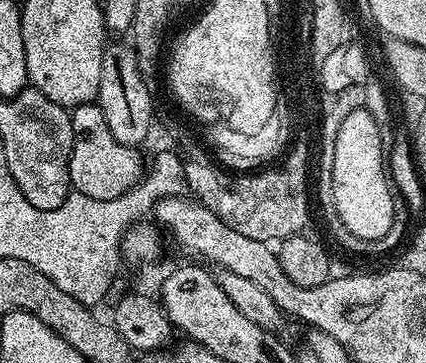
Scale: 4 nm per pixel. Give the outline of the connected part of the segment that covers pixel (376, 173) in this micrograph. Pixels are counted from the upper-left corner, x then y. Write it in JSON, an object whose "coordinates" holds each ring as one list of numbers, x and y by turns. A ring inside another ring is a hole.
{"coordinates":[[364,108,348,113,336,137,332,159,332,196,336,212,340,220,344,220,344,228,360,240,376,241,388,235,396,217,396,201,386,179,385,157,376,120,372,120]]}

